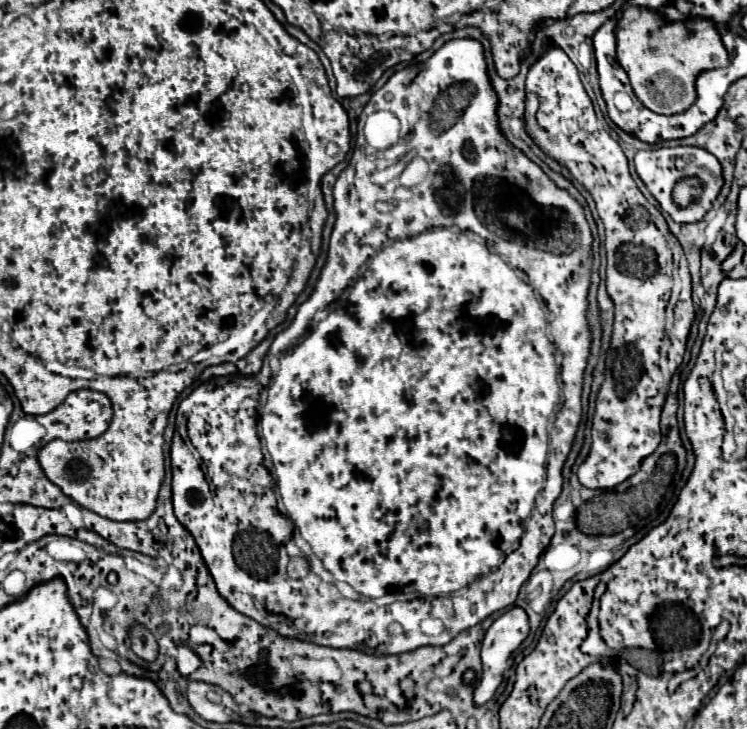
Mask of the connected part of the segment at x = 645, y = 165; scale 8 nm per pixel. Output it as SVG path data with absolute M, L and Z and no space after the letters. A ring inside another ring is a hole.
M680 145L680 147L660 147L660 149L638 151L634 157L634 167L636 167L638 177L644 181L646 189L660 203L660 209L666 211L676 223L698 223L698 221L702 221L704 215L712 209L712 203L716 201L716 197L720 195L720 189L724 185L722 165L718 163L718 159L714 159L714 155L710 155L710 151L706 151L702 147L682 147ZM688 175L696 175L704 181L704 193L696 203L692 203L686 209L680 209L672 201L672 189L674 189L676 181L680 181L682 177L688 177Z

